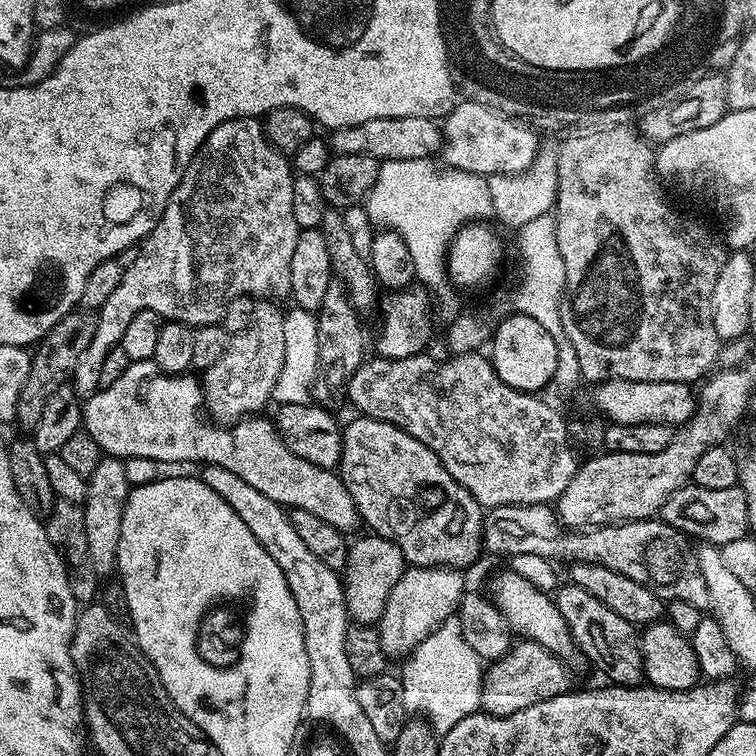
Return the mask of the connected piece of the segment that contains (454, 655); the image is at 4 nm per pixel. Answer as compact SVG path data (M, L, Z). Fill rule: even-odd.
M449 618L440 624L403 661L399 678L403 688L403 704L407 713L423 717L437 735L444 735L468 716L481 709L481 690L484 688L484 662L464 636L457 619Z

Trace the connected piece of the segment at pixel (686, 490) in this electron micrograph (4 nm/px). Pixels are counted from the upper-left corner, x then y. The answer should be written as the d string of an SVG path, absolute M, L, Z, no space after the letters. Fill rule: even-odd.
M689 482L665 502L659 515L664 523L684 533L686 537L696 538L695 541L706 544L719 546L749 535L746 494L739 486L726 490L706 490L706 486Z

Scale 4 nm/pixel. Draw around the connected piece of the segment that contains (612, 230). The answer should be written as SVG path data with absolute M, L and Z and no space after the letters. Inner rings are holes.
M599 131L589 133L582 140L571 137L559 145L557 154L557 194L554 207L556 221L556 237L558 238L558 254L562 254L562 262L566 268L564 297L560 299L562 310L562 326L566 338L570 338L570 346L574 346L574 354L578 354L580 375L585 381L603 382L606 380L633 380L634 382L682 382L692 384L705 377L712 369L712 363L720 352L722 341L718 330L714 328L712 313L712 291L714 281L718 278L718 270L722 270L722 262L726 255L726 245L719 235L715 236L704 224L696 220L687 220L680 212L675 212L664 201L660 193L661 181L656 175L656 148L643 134L633 131Z

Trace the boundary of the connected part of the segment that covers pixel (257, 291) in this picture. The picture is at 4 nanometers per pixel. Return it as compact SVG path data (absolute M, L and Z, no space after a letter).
M241 116L238 120L227 120L222 122L217 128L209 134L206 142L194 154L194 158L188 163L180 173L178 186L170 194L166 206L160 214L160 221L150 230L139 245L134 262L125 267L122 274L122 282L118 282L118 287L114 289L114 294L106 298L106 302L96 312L98 318L98 327L94 329L94 338L90 338L90 346L82 350L82 355L78 357L78 362L74 366L70 383L72 389L77 392L81 398L87 398L93 392L100 388L98 374L102 358L110 350L118 347L122 334L126 334L126 326L142 310L154 310L154 314L163 316L165 321L176 320L180 324L186 324L192 328L201 328L204 324L220 324L224 318L226 306L234 298L239 296L250 296L253 298L280 298L276 296L287 297L290 293L290 258L294 258L294 245L298 243L298 238L302 229L298 222L294 222L294 168L290 163L289 157L285 153L279 152L268 140L268 135L264 133L264 125L259 119L250 116Z

